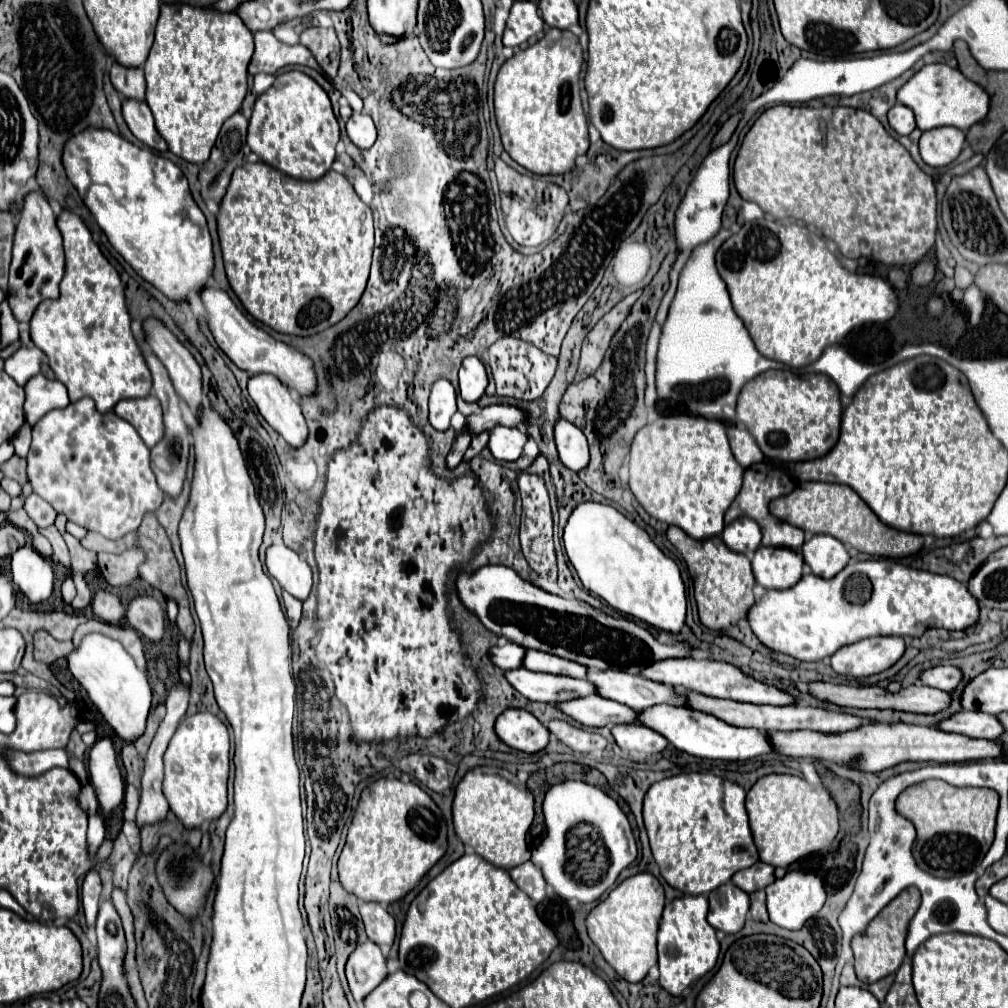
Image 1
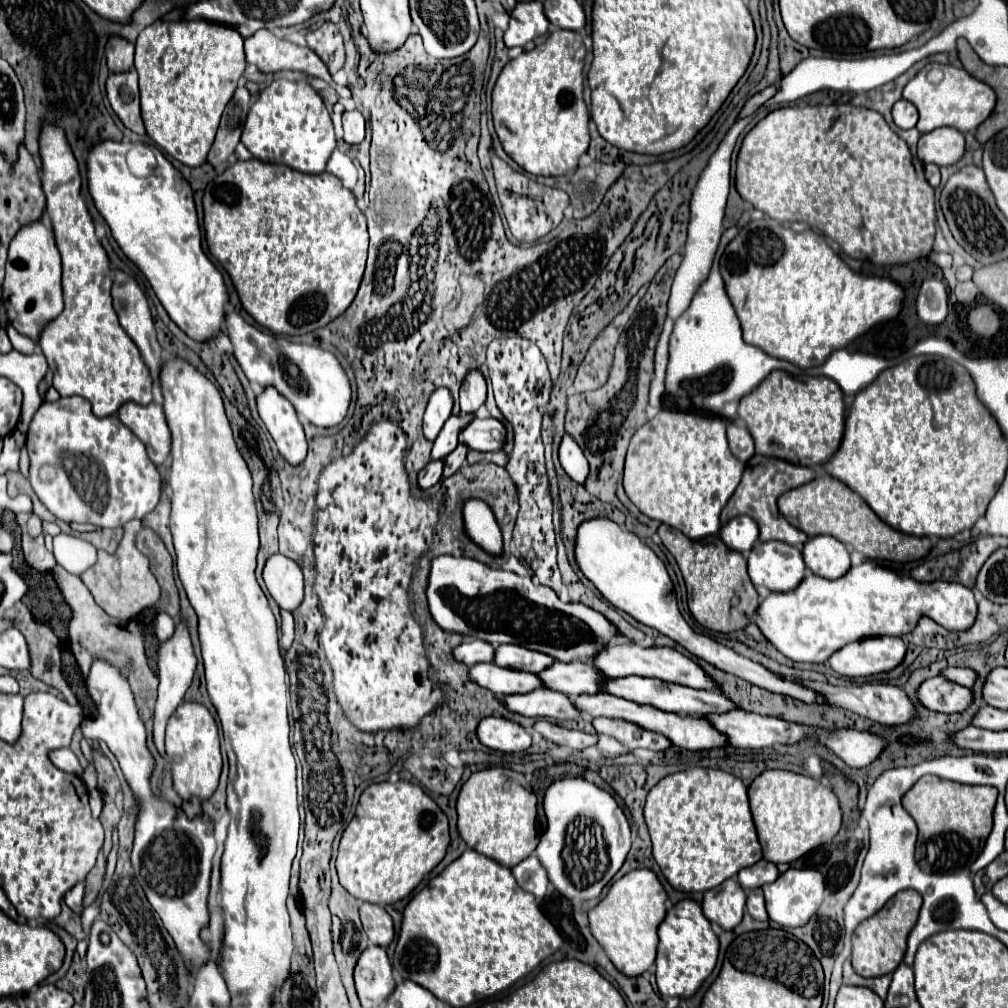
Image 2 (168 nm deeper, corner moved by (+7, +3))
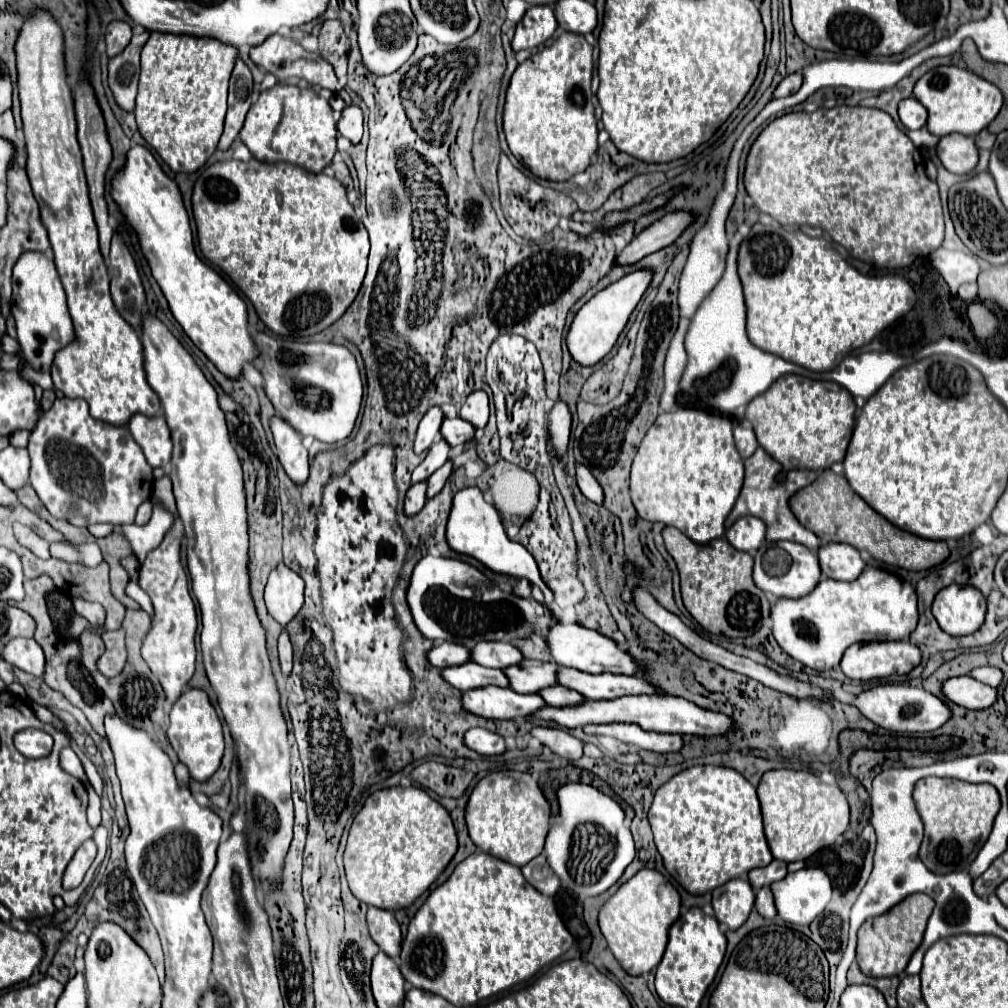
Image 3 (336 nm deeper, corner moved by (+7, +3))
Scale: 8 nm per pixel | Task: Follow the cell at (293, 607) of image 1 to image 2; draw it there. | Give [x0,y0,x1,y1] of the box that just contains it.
[280,611,294,653]

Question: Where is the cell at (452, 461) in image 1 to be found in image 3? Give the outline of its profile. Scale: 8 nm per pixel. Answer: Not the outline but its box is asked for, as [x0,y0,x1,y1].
[404,481,426,515]

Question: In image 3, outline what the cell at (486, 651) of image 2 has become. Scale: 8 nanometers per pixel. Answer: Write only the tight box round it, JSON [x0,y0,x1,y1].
[428,641,470,669]

